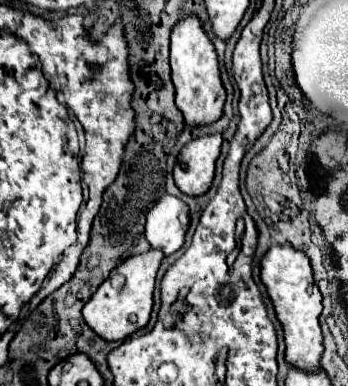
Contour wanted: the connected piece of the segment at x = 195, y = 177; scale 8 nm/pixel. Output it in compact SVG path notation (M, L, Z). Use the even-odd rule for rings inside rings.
M206 135L190 141L178 155L174 165L174 183L176 187L190 197L204 195L214 179L214 165L220 155L222 135Z

